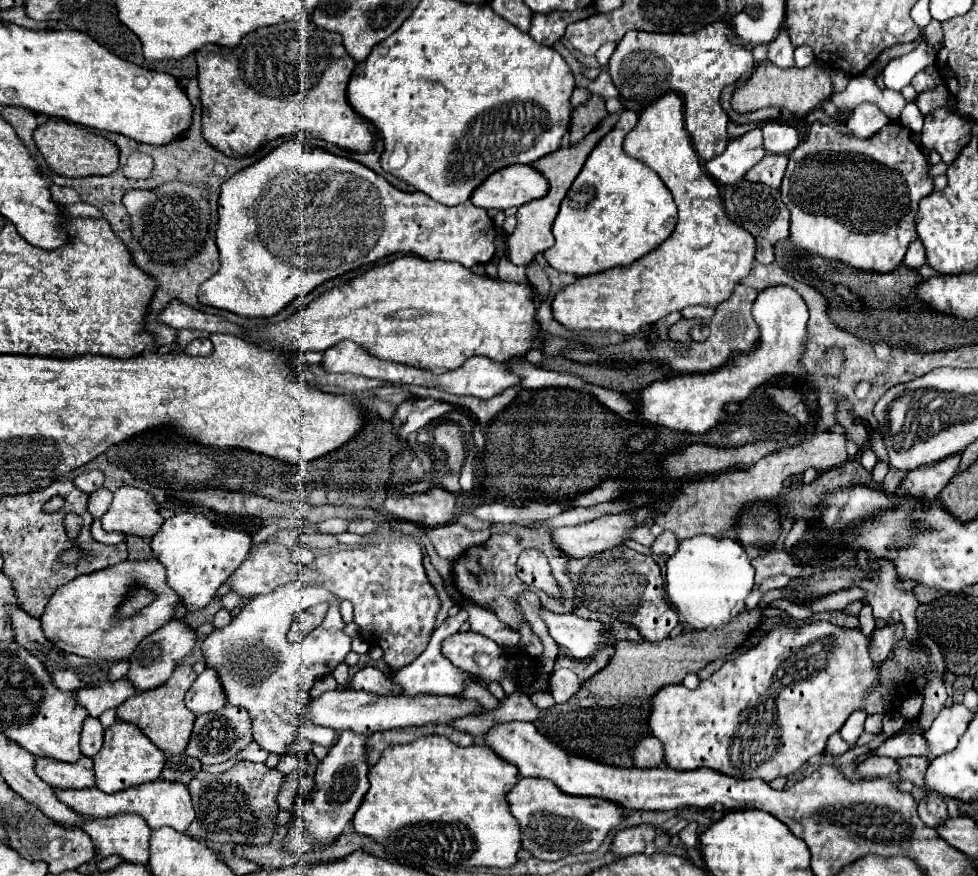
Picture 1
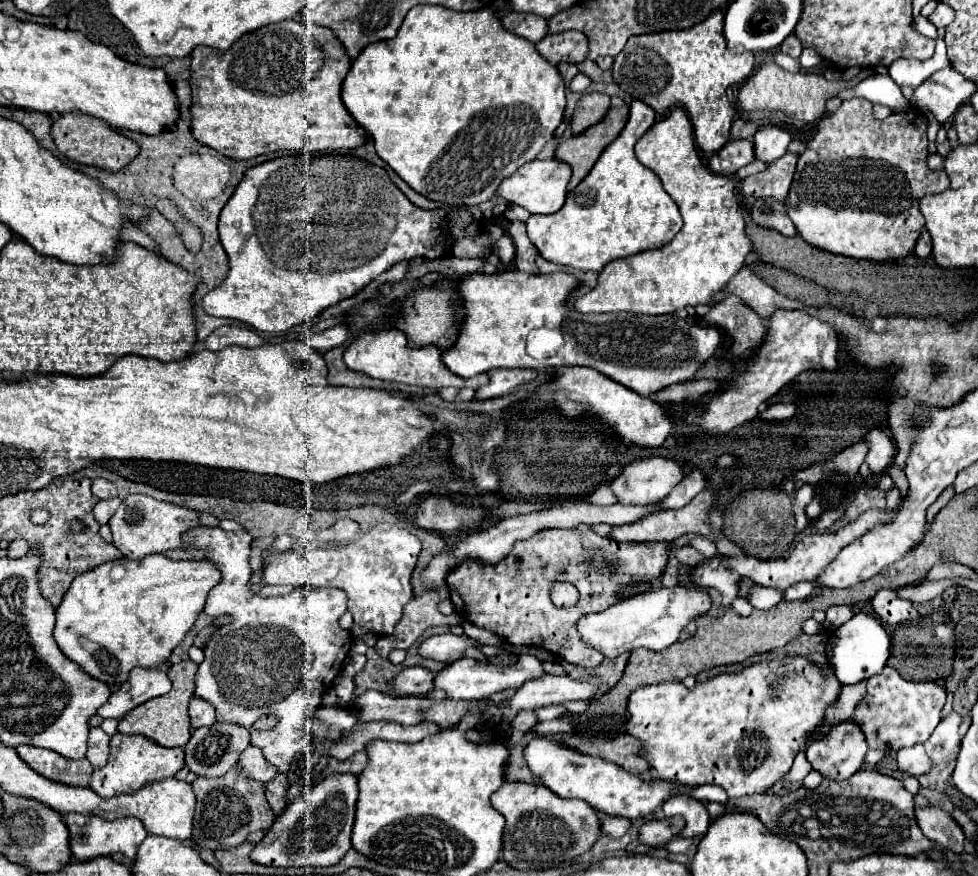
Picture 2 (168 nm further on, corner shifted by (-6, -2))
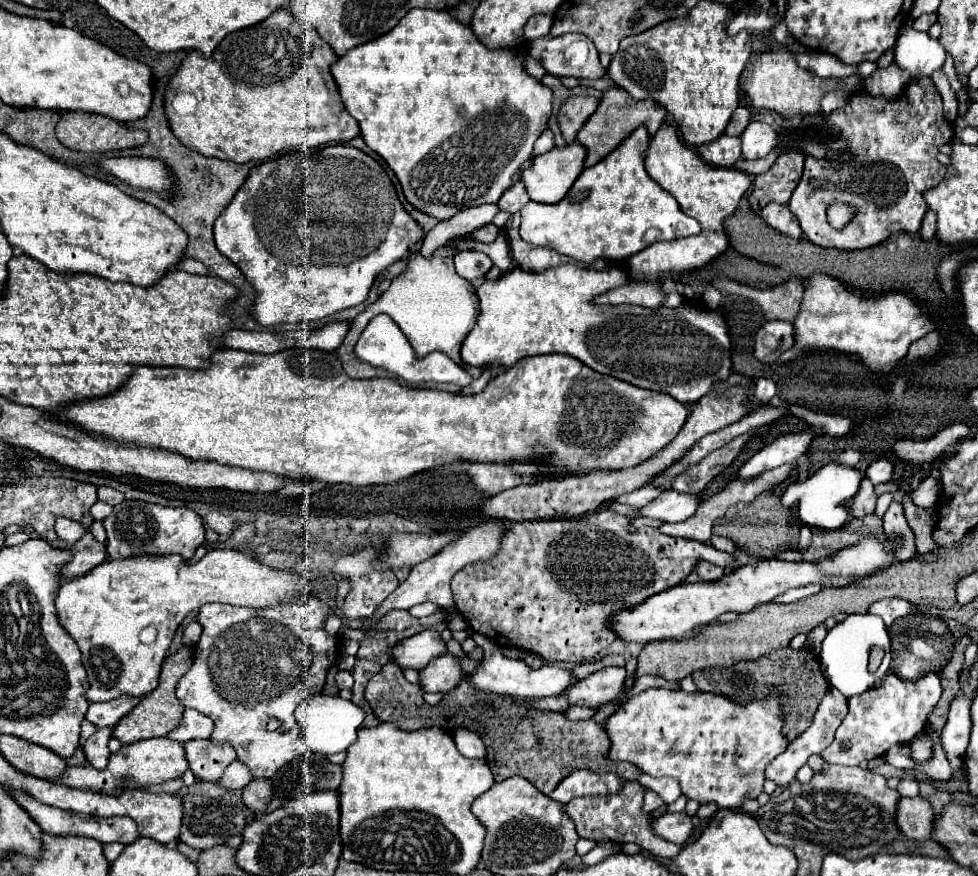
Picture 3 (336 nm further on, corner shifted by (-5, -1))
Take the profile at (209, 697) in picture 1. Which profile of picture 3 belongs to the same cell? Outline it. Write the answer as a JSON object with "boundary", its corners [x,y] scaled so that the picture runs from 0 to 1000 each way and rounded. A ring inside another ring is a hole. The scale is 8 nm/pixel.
{"boundary":[[[189,809],[185,825],[173,837],[173,844],[191,848],[195,844],[214,844],[218,834],[218,823],[199,809]]]}

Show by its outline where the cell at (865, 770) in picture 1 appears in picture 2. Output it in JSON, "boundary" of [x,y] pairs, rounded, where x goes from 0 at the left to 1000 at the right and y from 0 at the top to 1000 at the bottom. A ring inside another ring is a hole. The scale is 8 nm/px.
{"boundary":[[[937,849],[933,854],[924,854],[918,858],[918,877],[930,886],[941,886],[951,879],[953,870],[949,861],[945,858],[943,849]]]}

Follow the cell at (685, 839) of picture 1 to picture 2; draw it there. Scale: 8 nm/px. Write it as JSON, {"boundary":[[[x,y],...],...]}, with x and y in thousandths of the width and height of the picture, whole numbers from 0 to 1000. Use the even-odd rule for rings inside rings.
{"boundary":[[[689,957],[689,959],[685,959],[685,963],[681,968],[689,975],[697,975],[697,973],[703,973],[706,966],[708,966],[706,957]]]}

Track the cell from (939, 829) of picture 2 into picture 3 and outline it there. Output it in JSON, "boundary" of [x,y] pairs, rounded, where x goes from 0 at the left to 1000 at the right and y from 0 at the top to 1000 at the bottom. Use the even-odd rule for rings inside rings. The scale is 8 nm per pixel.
{"boundary":[[[921,910],[915,939],[919,942],[919,949],[927,958],[952,958],[954,951],[954,924],[952,919],[942,910]]]}

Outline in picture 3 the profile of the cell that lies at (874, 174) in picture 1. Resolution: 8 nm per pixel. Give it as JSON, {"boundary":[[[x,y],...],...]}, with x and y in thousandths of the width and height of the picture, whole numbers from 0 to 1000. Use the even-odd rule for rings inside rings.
{"boundary":[[[931,92],[915,113],[905,115],[901,111],[891,111],[889,106],[876,106],[868,113],[868,118],[852,127],[848,143],[856,145],[860,150],[860,159],[866,161],[866,170],[874,172],[874,182],[868,188],[862,188],[862,193],[850,193],[850,188],[842,182],[825,179],[823,184],[823,197],[811,218],[811,225],[807,229],[807,239],[817,250],[817,257],[825,273],[829,273],[837,282],[854,282],[854,284],[887,284],[895,282],[901,275],[905,275],[909,268],[925,264],[925,266],[938,266],[942,259],[942,250],[948,241],[948,232],[944,229],[944,220],[952,213],[956,213],[966,202],[966,191],[958,184],[960,166],[966,166],[974,159],[974,140],[964,134],[964,120],[962,111],[954,97],[954,92]],[[848,229],[864,229],[872,232],[878,241],[876,245],[864,257],[864,261],[856,264],[848,257],[844,239]]]}

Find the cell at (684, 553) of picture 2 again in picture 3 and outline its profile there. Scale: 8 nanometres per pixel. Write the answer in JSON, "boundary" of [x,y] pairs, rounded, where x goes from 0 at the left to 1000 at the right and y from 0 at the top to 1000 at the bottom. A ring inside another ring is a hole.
{"boundary":[[[715,640],[711,652],[715,654],[717,663],[735,663],[735,659],[739,659],[741,654],[739,647],[731,647],[729,643],[723,643],[723,640]]]}

